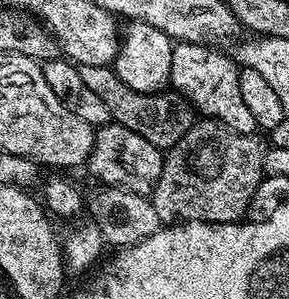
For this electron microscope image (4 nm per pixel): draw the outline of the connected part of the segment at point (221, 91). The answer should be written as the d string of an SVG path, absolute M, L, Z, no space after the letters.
M175 42L172 49L172 73L169 86L183 95L199 116L216 119L236 133L255 134L259 128L252 118L252 112L244 102L243 94L240 93L239 64L231 56L230 60L214 47L217 46Z

